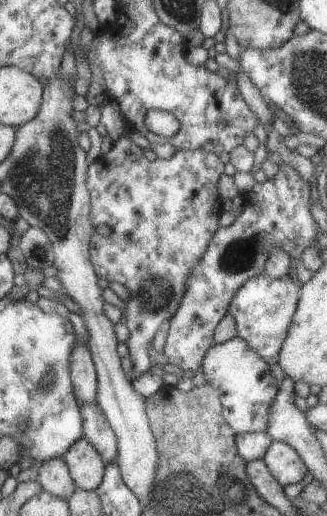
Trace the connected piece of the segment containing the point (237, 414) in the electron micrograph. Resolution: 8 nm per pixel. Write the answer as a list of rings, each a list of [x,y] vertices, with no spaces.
[[[239,337],[222,344],[211,346],[201,360],[201,372],[206,382],[215,390],[222,406],[225,423],[234,434],[245,432],[263,432],[267,426],[267,416],[273,398],[278,394],[278,383],[267,365]]]

